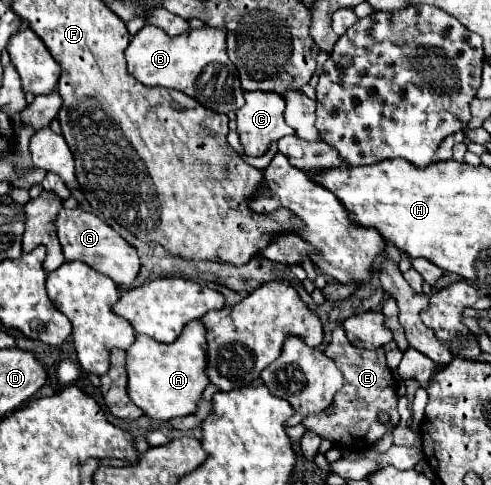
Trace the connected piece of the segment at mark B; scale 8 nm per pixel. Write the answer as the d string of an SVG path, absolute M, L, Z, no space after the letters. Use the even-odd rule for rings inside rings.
M144 25L126 49L128 73L146 87L170 87L196 99L216 113L232 113L244 105L236 67L226 55L224 29L202 27L170 37L156 25Z

